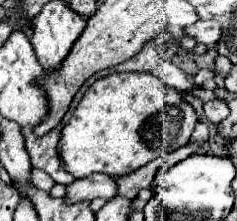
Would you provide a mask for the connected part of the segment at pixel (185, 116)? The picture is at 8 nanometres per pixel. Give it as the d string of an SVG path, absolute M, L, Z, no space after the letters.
M114 72L104 78L98 78L88 92L82 96L80 104L76 106L72 118L62 128L60 134L60 156L64 160L64 168L74 178L86 178L94 172L104 172L112 176L124 176L132 170L148 164L162 154L178 150L180 146L188 144L194 126L196 126L196 110L188 104L180 90L166 86L158 76L150 72Z

